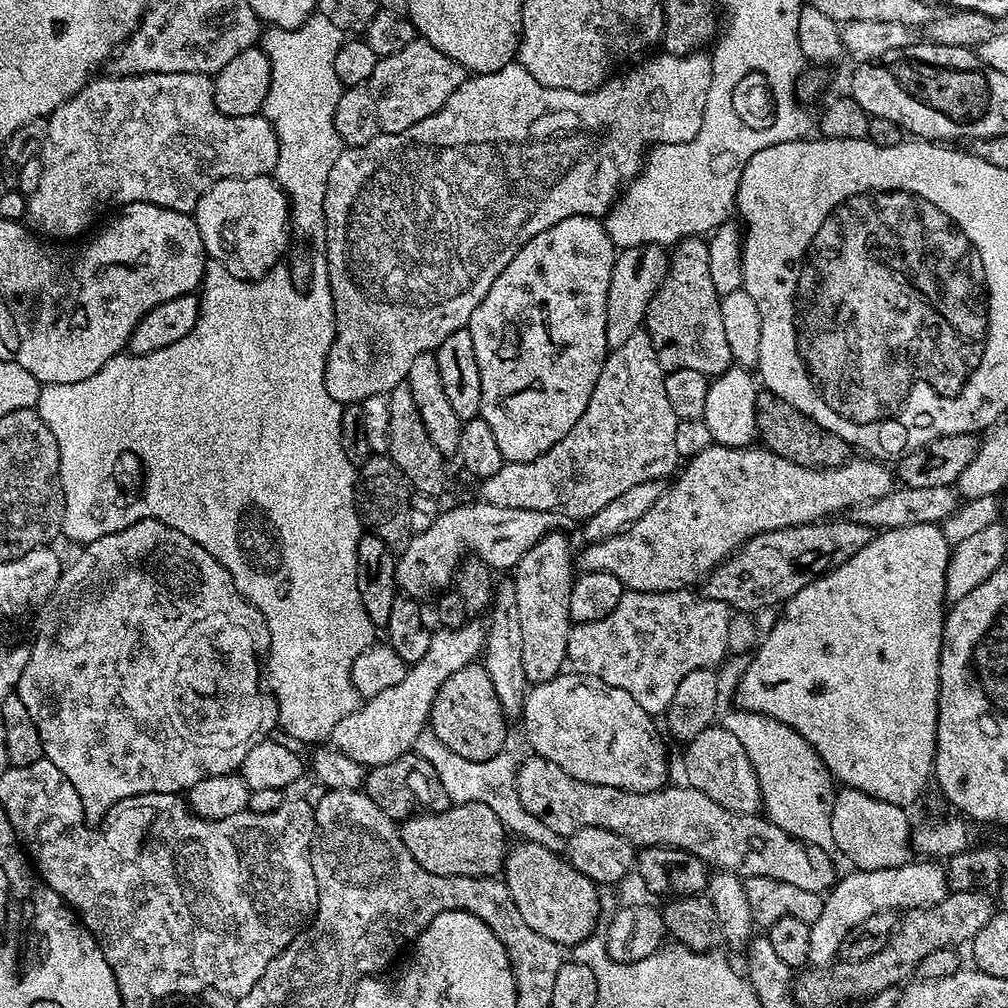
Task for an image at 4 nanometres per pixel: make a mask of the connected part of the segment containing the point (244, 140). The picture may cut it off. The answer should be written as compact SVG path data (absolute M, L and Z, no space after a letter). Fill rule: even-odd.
M165 72L108 76L89 80L81 92L64 100L62 106L47 117L46 142L39 155L42 178L38 190L26 196L27 223L41 237L56 242L71 241L95 222L96 215L103 208L133 204L139 200L192 214L204 192L220 179L275 173L278 138L274 126L263 114L222 114L214 104L212 76Z

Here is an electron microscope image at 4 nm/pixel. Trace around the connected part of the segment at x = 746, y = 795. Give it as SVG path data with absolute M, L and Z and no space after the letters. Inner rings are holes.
M719 726L708 727L686 744L684 752L684 772L688 775L687 783L697 788L706 798L714 798L718 806L730 810L734 814L757 815L761 811L760 787L754 774L754 766L750 766L750 758L730 734L730 730Z

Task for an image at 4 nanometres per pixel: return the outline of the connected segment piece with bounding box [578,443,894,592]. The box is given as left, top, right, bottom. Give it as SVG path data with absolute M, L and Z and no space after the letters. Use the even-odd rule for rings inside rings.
M712 443L702 450L702 454L691 457L685 463L688 464L685 468L683 465L679 469L678 475L671 481L673 484L669 483L665 487L658 502L654 502L654 506L650 506L650 510L646 510L638 522L605 540L585 543L585 548L578 552L579 571L614 574L614 578L618 578L625 589L634 592L678 592L691 589L754 535L799 524L815 524L843 513L840 512L843 508L853 510L891 492L894 488L893 469L888 469L884 465L887 463L876 458L860 459L864 460L852 458L839 468L811 468L787 461L765 446L731 448Z

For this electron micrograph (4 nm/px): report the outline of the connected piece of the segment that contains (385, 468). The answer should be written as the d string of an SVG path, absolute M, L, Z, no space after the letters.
M372 454L358 468L358 507L361 525L371 535L382 538L386 546L397 554L410 546L413 533L410 530L410 498L414 489L408 479L398 470L396 463L387 454Z

